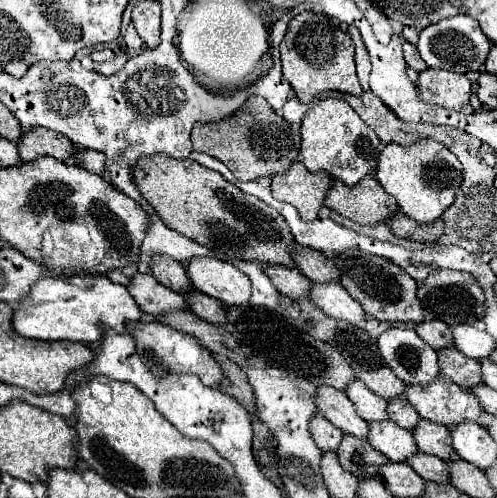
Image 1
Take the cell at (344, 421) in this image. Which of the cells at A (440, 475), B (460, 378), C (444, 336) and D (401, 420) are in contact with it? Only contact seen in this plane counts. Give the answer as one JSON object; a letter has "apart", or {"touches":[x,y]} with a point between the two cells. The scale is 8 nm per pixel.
{"A":"apart","B":"apart","C":"apart","D":"apart"}

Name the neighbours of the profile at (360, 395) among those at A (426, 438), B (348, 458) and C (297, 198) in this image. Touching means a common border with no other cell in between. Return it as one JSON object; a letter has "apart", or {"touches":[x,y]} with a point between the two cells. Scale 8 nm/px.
{"A":"apart","B":"apart","C":"apart"}

